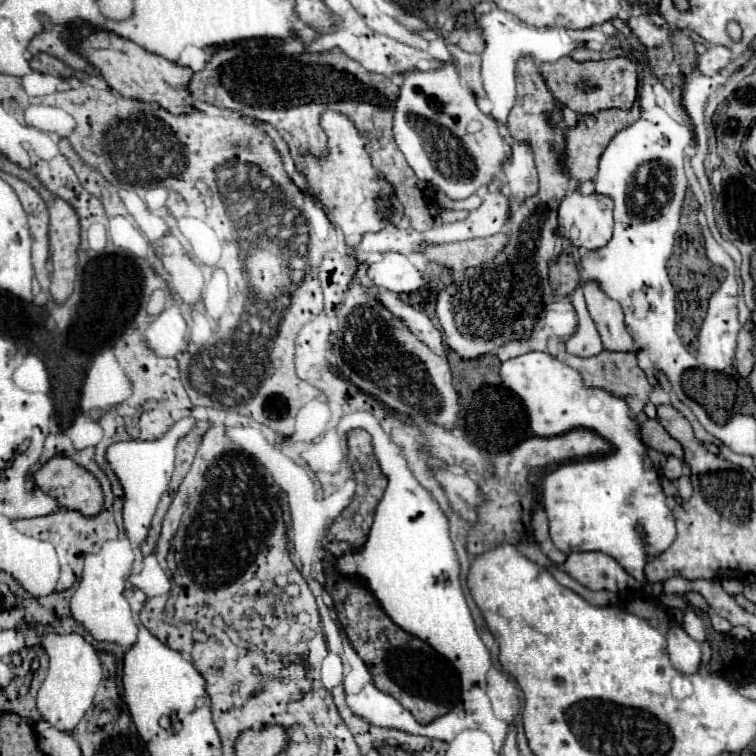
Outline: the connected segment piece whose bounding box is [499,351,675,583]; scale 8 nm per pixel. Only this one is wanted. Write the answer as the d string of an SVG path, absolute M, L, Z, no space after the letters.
M533 351L507 359L501 365L499 373L503 383L523 399L529 411L529 425L535 435L553 437L582 427L599 433L605 441L613 445L611 451L615 451L597 459L569 461L565 465L551 469L551 473L543 477L543 507L549 517L549 529L555 547L567 555L575 551L601 551L605 555L611 555L635 581L645 583L647 559L659 557L675 541L675 521L671 509L665 503L661 477L653 469L653 465L645 461L647 447L641 441L641 421L631 417L627 399L617 397L607 389L585 387L585 383L581 381L581 373L577 373L577 369L567 367L549 353Z

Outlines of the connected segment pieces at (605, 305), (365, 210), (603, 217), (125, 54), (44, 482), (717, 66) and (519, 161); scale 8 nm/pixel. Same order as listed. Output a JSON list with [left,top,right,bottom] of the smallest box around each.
[[583,281,635,351],[299,111,403,249],[559,189,613,249],[77,29,193,113],[35,455,103,517],[697,45,733,75],[505,141,537,203]]

